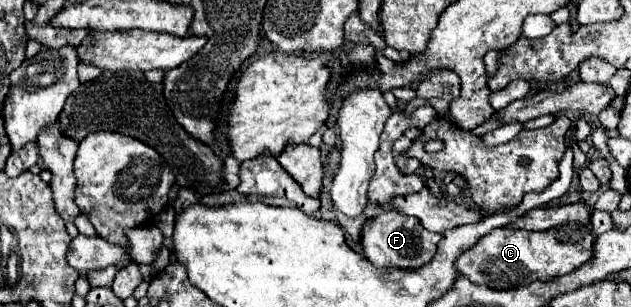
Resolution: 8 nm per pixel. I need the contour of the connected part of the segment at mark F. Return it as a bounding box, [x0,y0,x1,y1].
[362,212,442,268]

